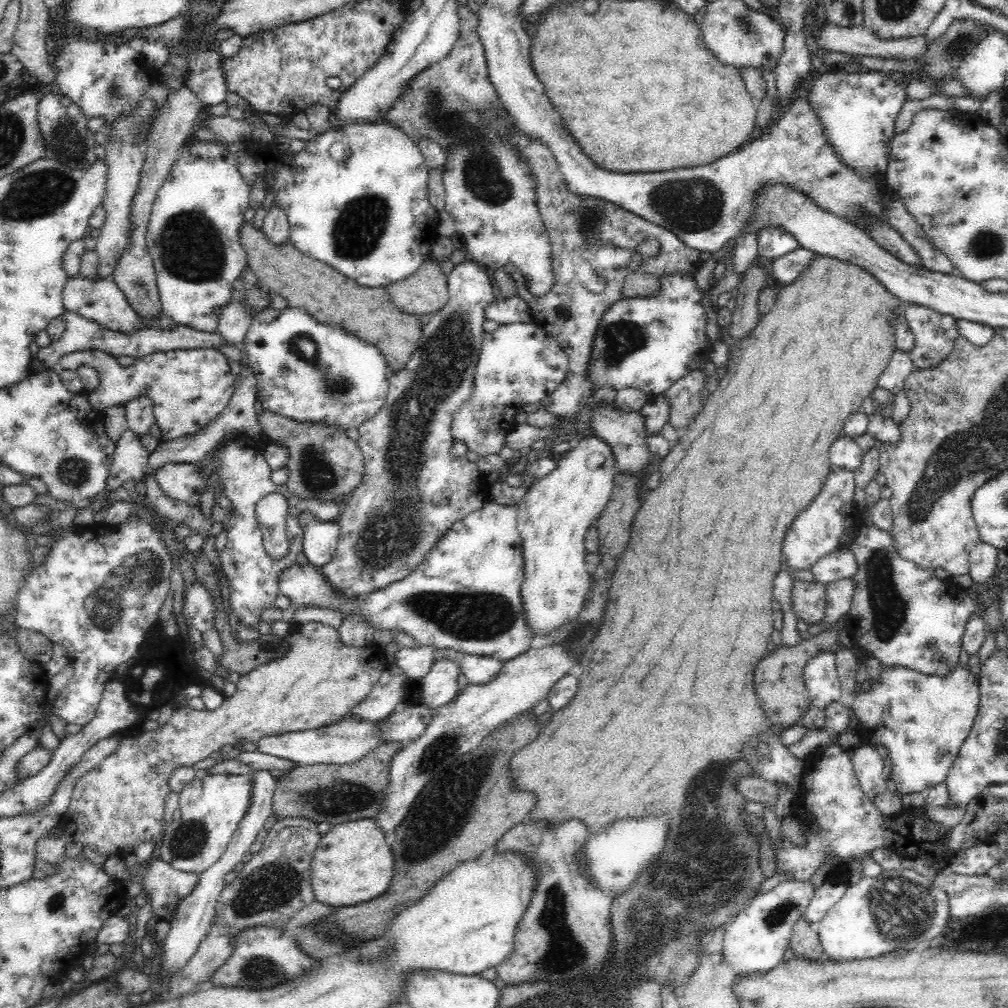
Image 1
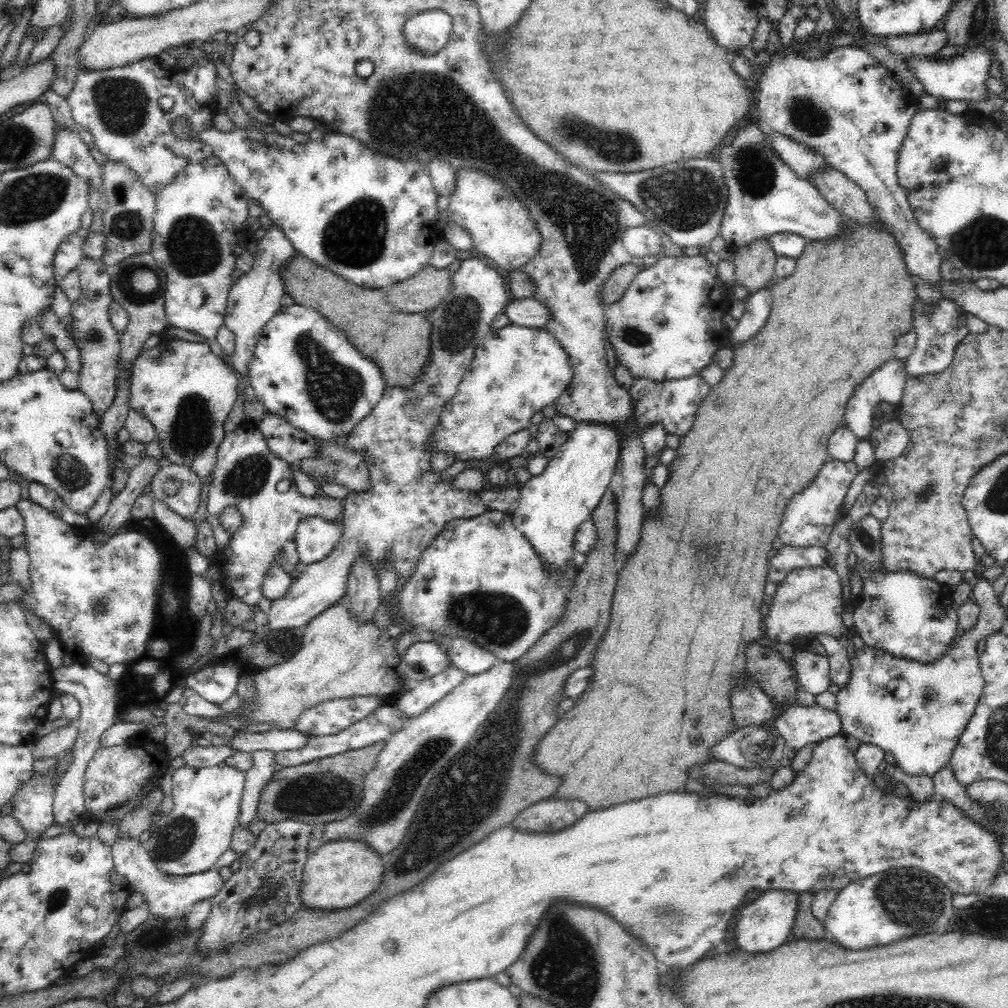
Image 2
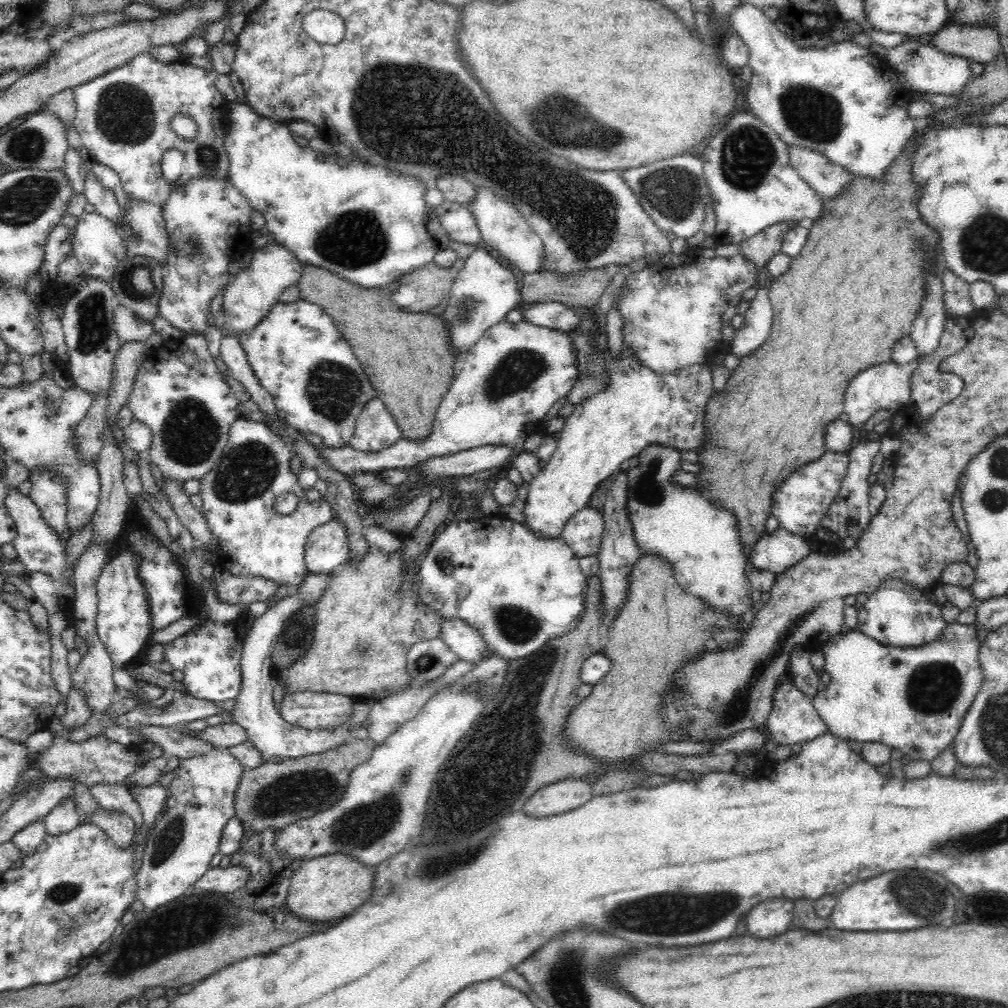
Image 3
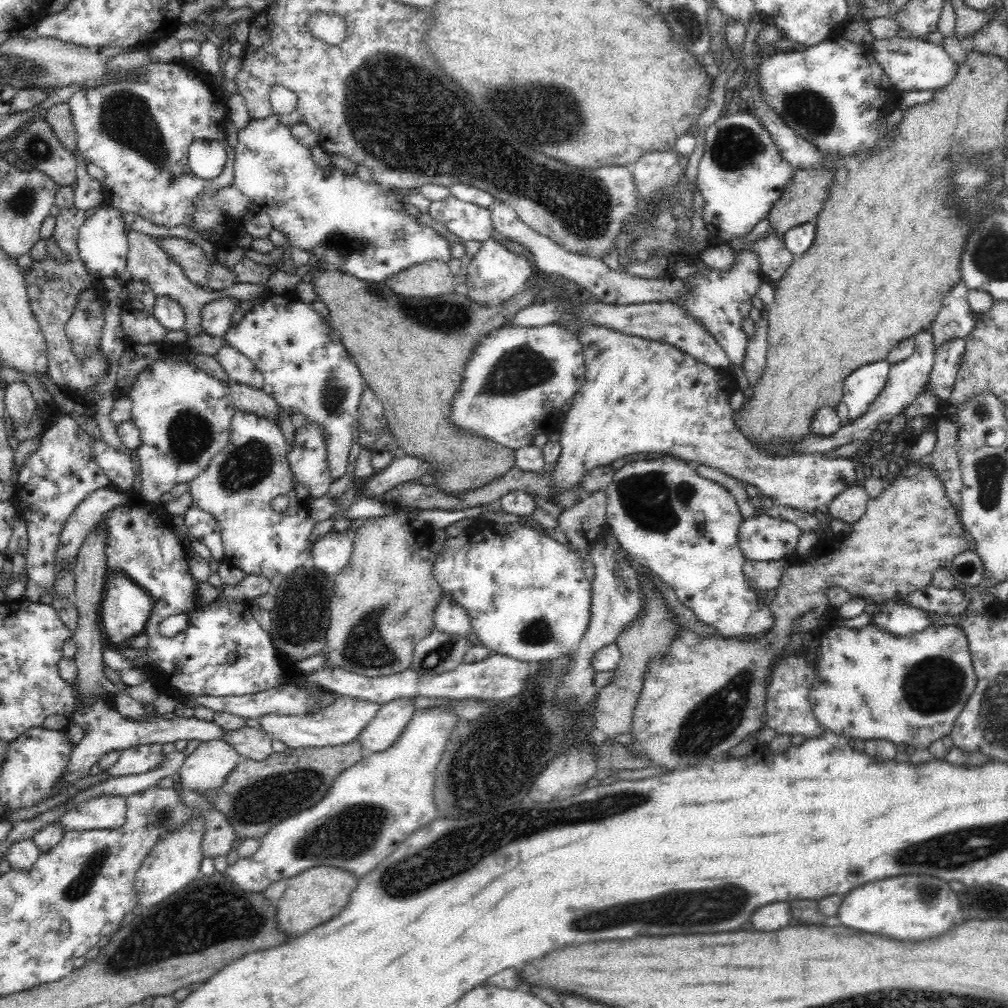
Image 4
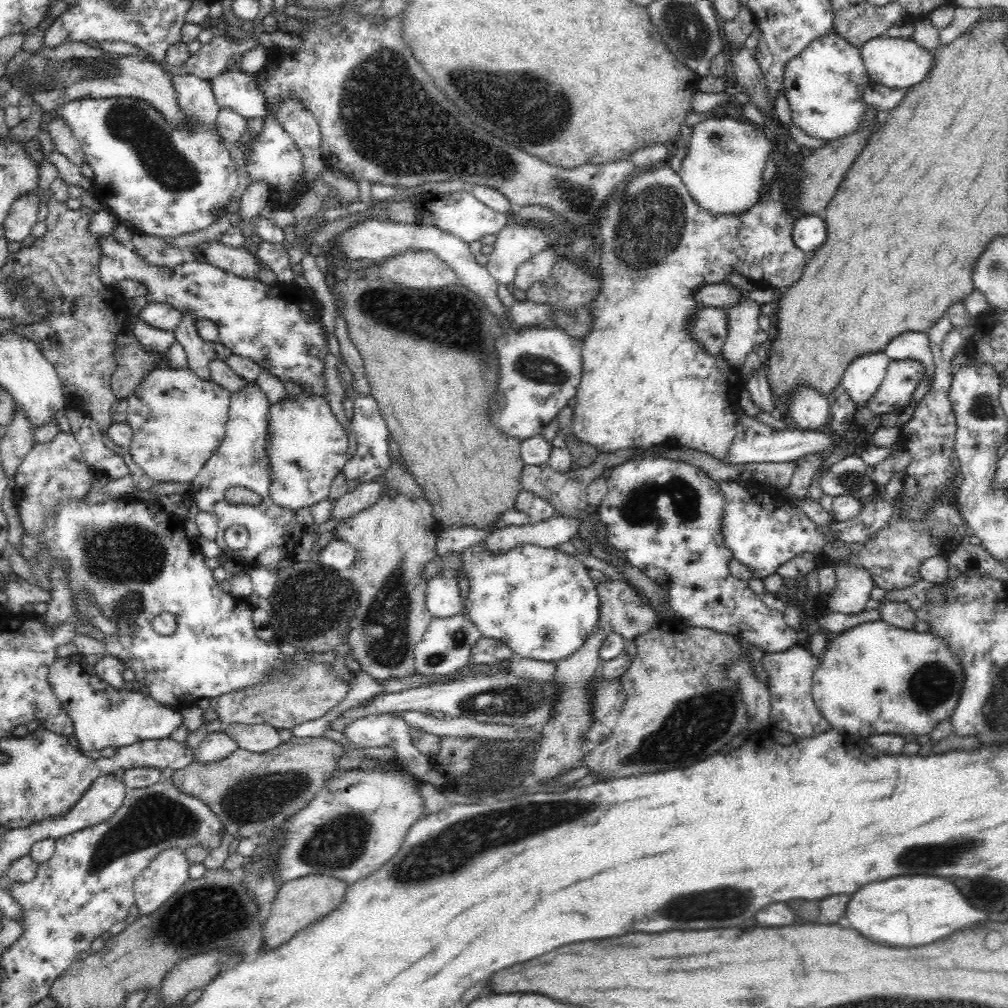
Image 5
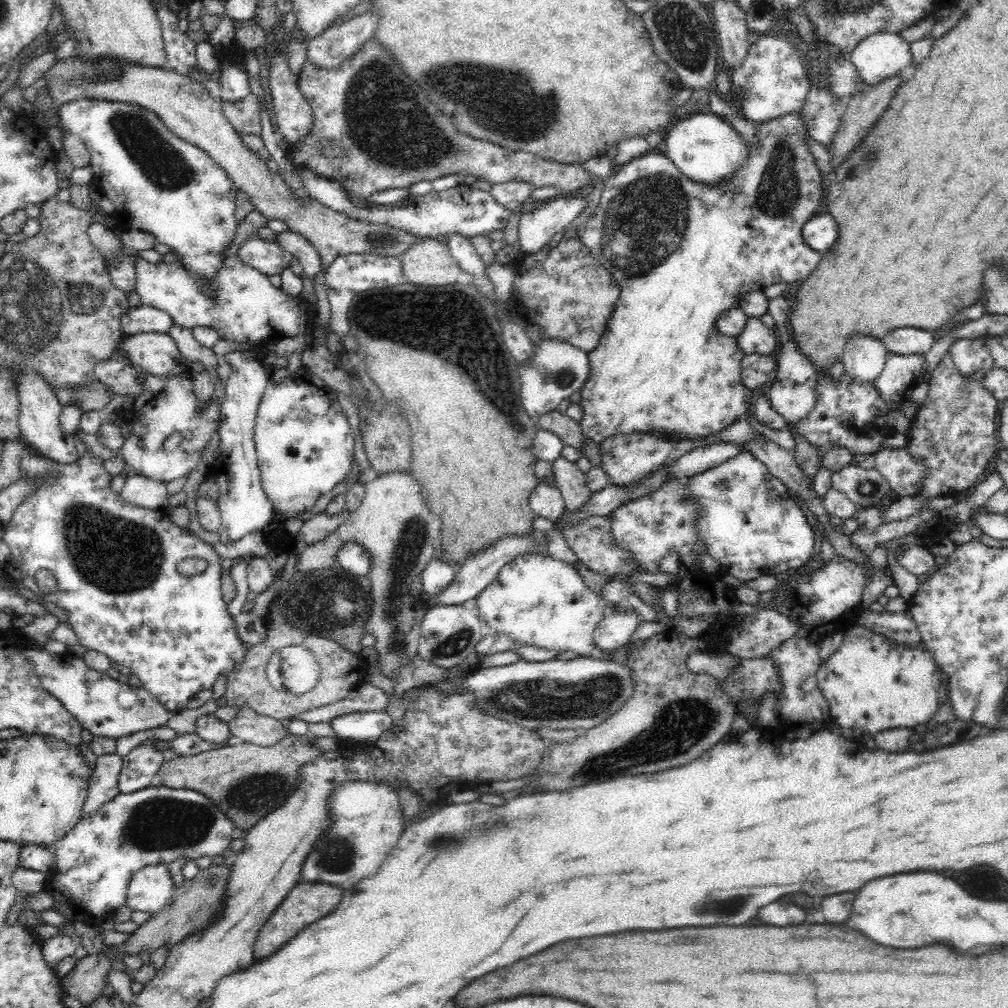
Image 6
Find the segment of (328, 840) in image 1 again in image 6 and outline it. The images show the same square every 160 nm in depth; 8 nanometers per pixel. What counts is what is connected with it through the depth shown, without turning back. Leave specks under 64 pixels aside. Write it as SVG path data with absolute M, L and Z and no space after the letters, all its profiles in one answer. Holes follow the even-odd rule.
M300 880L290 888L290 892L284 896L274 912L268 917L264 926L258 933L253 946L253 956L256 960L262 960L270 956L272 952L280 950L287 941L296 936L296 933L304 930L309 924L331 913L342 900L344 890L334 884L324 882L308 882Z

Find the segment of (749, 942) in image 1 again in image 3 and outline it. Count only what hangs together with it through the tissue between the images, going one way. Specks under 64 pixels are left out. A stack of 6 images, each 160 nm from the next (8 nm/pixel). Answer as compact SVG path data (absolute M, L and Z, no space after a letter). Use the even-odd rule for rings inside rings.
M772 898L756 904L746 916L748 932L764 940L784 934L792 922L793 906L793 900L784 898Z

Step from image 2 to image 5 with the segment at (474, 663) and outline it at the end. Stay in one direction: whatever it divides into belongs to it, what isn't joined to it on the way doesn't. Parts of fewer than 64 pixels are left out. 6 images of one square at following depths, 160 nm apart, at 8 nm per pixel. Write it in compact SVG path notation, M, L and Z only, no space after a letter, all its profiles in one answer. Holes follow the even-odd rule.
M445 567L428 580L427 610L433 618L446 620L462 615L465 601L461 597L457 580Z

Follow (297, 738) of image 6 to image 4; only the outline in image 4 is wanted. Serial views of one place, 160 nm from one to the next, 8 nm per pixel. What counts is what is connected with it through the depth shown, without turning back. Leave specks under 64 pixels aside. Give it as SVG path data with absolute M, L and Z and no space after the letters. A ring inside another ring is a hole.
M356 740L340 746L287 748L283 753L273 752L260 762L242 758L228 775L225 785L218 791L212 791L207 800L227 816L237 837L261 839L279 822L319 803L338 775L360 762L366 754L367 751Z

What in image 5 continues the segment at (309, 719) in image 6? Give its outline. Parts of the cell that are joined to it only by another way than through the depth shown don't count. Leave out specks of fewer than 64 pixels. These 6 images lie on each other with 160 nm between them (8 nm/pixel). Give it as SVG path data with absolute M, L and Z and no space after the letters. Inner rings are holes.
M408 711L408 712L401 712L401 713L394 713L394 714L401 714L402 718L408 722L408 726L410 728L420 728L421 730L424 730L425 732L436 734L436 736L441 737L448 737L450 739L456 737L456 738L464 738L464 737L470 737L474 736L474 738L488 738L488 740L514 740L514 738L518 738L518 727L514 726L508 726L504 724L491 724L491 723L480 723L476 722L476 720L471 720L470 718L450 718L447 717L445 720L437 720L432 715L426 715L421 714L421 712L416 711Z

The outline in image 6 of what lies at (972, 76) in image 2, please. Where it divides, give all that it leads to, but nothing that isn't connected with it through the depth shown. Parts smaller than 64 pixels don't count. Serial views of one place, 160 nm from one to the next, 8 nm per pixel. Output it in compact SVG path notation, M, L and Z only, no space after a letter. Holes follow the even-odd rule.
M877 32L861 40L850 59L868 85L880 84L914 66L910 45L898 33Z

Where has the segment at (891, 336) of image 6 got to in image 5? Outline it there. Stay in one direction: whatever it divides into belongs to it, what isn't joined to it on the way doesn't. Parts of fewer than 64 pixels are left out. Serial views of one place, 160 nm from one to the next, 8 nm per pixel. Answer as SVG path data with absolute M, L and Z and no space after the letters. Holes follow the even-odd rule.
M905 332L893 338L885 348L891 361L905 360L907 363L917 362L924 365L924 374L929 385L934 384L935 362L930 351L928 335L925 332Z

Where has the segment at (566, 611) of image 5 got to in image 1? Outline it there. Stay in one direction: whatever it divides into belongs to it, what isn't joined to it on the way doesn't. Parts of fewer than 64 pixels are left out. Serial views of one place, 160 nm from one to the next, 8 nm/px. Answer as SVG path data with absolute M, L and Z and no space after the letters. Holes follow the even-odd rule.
M486 502L486 504L474 512L471 512L468 516L465 516L462 520L457 520L447 531L446 534L436 543L436 546L426 555L424 562L416 567L414 572L411 572L406 579L398 580L396 583L385 586L370 592L366 597L344 597L342 593L338 593L334 586L328 583L328 578L321 572L321 567L308 563L300 564L298 562L292 562L288 568L285 568L280 575L280 582L278 584L280 593L288 597L292 601L292 605L295 607L310 606L312 608L326 608L333 612L338 612L343 620L346 620L348 616L361 616L364 618L374 630L390 630L391 633L399 631L412 636L419 647L430 646L435 650L453 650L461 656L490 656L499 661L507 661L511 658L519 656L521 653L527 652L531 647L532 633L528 631L528 627L524 626L525 617L524 610L521 602L521 585L524 581L524 571L522 571L522 539L517 527L517 504L498 504L497 502Z

